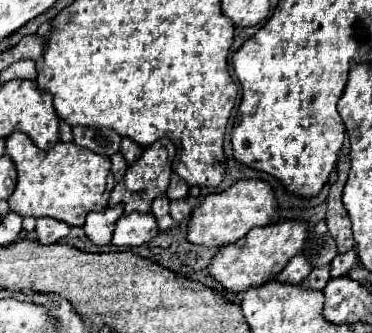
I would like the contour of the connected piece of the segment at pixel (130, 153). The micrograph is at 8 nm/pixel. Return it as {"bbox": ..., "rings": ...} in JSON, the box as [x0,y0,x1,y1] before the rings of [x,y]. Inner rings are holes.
{"bbox":[120,139,142,165],"rings":[[[122,139],[122,147],[120,147],[120,153],[124,155],[124,159],[126,159],[126,163],[128,165],[132,165],[134,163],[134,159],[138,159],[140,155],[142,155],[142,147],[138,145],[138,143],[134,143],[134,141],[130,141],[130,139]]]}

